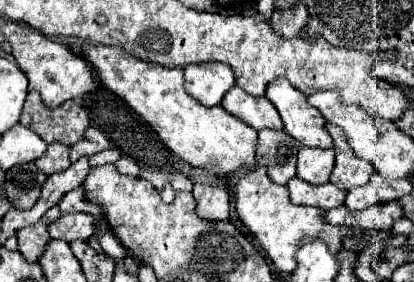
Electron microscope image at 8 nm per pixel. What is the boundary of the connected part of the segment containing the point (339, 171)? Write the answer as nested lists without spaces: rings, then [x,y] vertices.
[[[327,125],[327,131],[329,135],[333,137],[333,143],[335,143],[335,169],[331,173],[331,181],[333,185],[341,187],[341,189],[353,189],[353,187],[359,187],[359,185],[365,185],[373,173],[373,165],[363,161],[363,159],[357,159],[357,155],[353,153],[353,149],[349,147],[347,139],[345,139],[345,133],[341,131],[341,127],[337,125]]]

